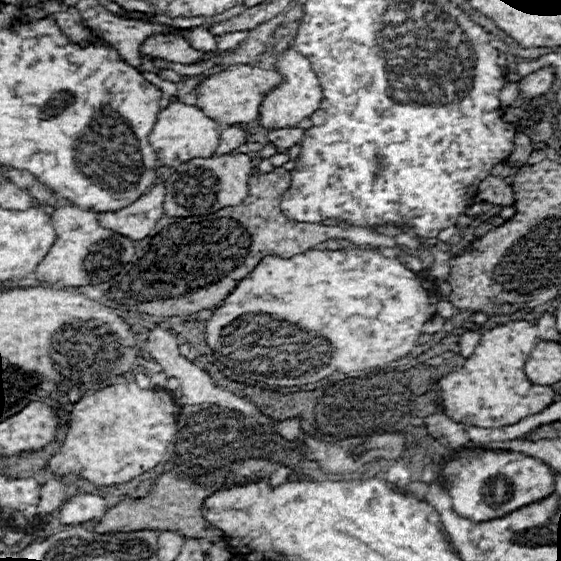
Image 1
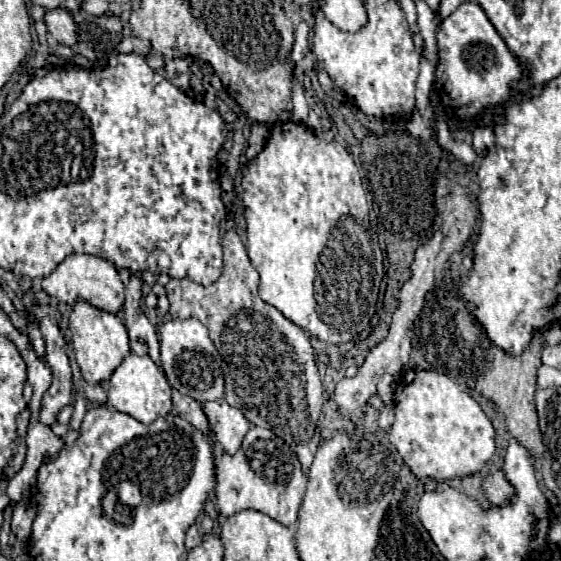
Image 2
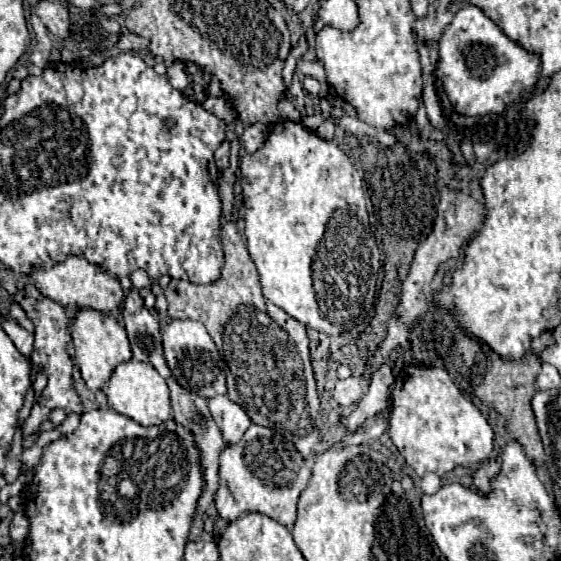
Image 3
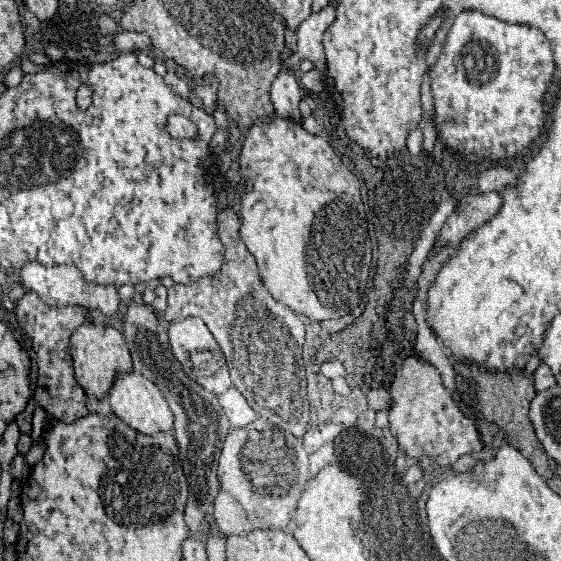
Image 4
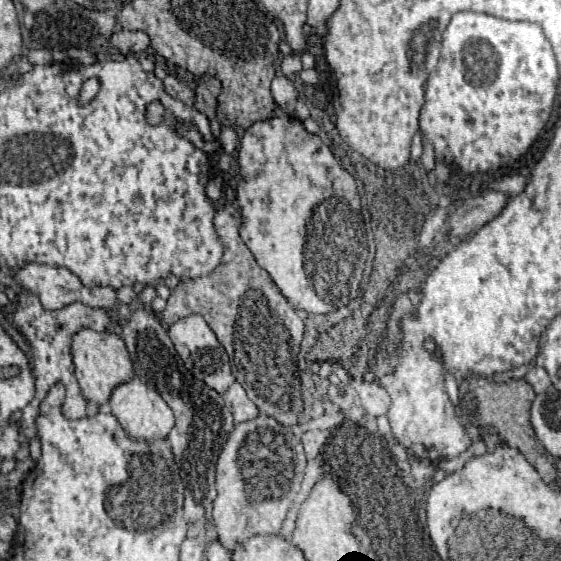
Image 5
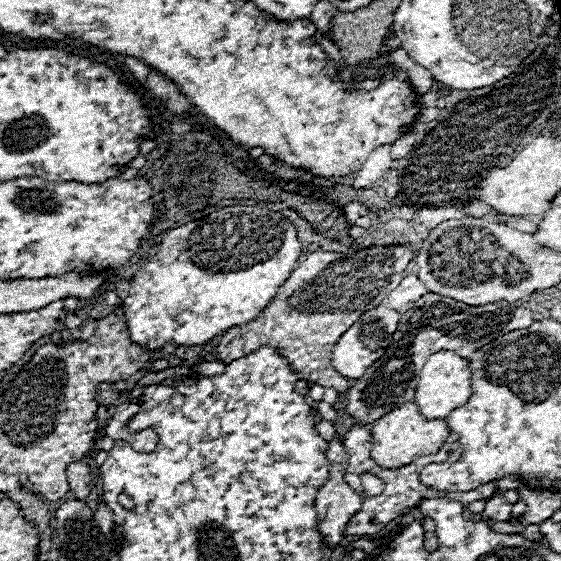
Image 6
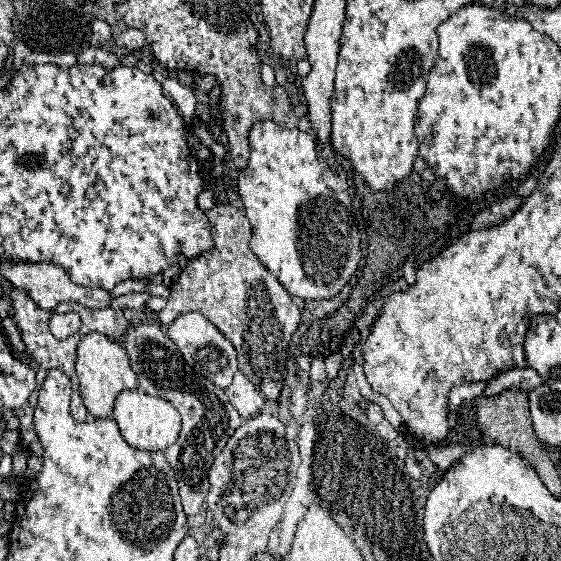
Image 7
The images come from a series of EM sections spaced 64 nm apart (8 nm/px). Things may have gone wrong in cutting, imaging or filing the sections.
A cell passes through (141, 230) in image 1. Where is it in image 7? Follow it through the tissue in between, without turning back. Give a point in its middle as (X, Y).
(242, 396)

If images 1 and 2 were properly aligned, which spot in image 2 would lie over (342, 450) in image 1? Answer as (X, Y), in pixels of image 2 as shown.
(446, 209)

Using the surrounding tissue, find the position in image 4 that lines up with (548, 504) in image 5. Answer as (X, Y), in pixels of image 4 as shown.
(548, 504)

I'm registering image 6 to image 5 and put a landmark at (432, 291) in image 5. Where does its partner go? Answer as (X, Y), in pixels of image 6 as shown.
(258, 130)

